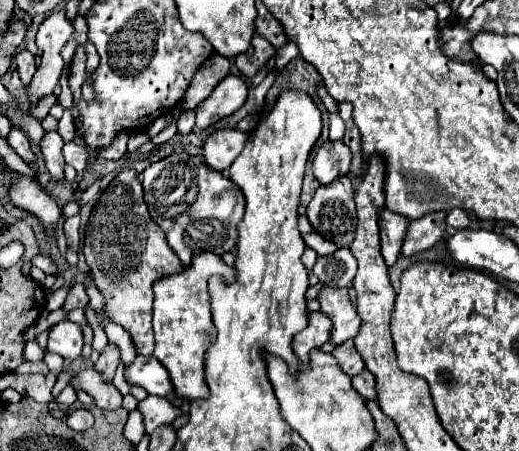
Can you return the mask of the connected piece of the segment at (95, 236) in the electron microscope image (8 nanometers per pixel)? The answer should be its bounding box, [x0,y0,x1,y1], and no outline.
[83,168,183,356]

